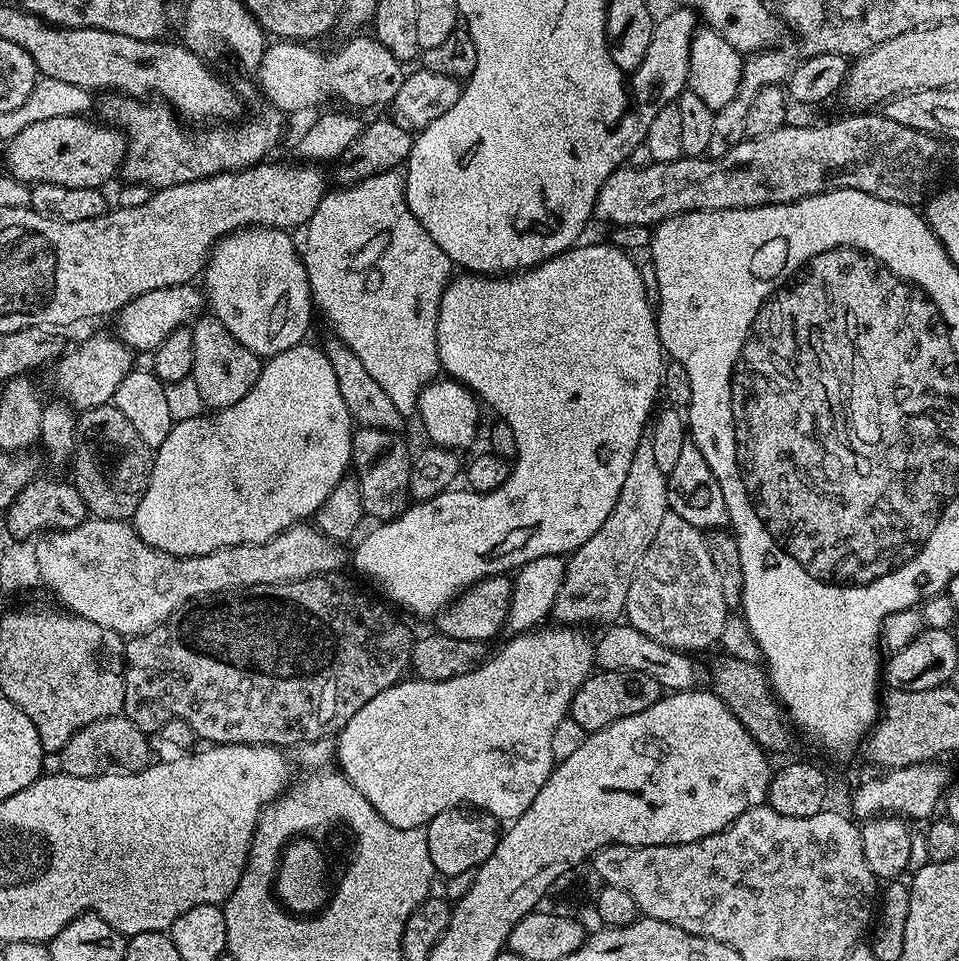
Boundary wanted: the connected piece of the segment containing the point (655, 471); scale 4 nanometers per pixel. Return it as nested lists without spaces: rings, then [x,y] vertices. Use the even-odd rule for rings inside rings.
[[[645,430],[638,446],[634,446],[634,458],[630,458],[630,470],[626,470],[626,482],[622,482],[622,494],[618,494],[610,518],[598,526],[594,538],[582,542],[582,546],[567,557],[551,619],[560,626],[584,626],[587,620],[604,626],[619,621],[638,562],[642,562],[646,546],[654,542],[658,525],[669,510],[668,478],[654,458],[651,431]]]

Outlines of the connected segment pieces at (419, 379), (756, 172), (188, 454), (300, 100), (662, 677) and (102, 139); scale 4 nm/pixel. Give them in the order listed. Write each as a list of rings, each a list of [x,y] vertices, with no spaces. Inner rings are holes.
[[[399,171],[379,172],[362,182],[341,187],[336,191],[340,192],[325,191],[318,210],[314,210],[314,214],[308,219],[306,231],[303,233],[303,235],[305,234],[304,244],[302,240],[304,269],[308,275],[308,285],[312,291],[315,307],[318,309],[319,315],[321,312],[328,319],[328,324],[332,327],[331,331],[335,336],[343,344],[350,346],[350,350],[354,350],[354,354],[358,354],[358,359],[366,366],[367,373],[374,378],[375,382],[378,382],[379,386],[382,386],[383,390],[386,390],[387,395],[394,402],[402,416],[404,418],[415,417],[418,412],[420,391],[428,383],[435,381],[441,371],[440,355],[436,345],[436,331],[438,330],[438,314],[440,313],[444,287],[448,285],[449,279],[454,272],[453,262],[442,250],[442,246],[438,246],[438,242],[431,240],[426,234],[426,230],[422,230],[418,218],[414,218],[410,214],[408,204],[404,200],[404,178]]]
[[[848,114],[845,120],[836,120],[833,124],[816,124],[813,128],[785,126],[774,130],[774,134],[745,138],[738,142],[738,146],[734,146],[734,150],[726,150],[726,154],[721,156],[684,156],[669,164],[650,163],[644,168],[616,168],[614,174],[610,174],[606,182],[602,182],[594,216],[597,221],[605,220],[608,226],[655,226],[672,216],[681,216],[684,212],[792,204],[796,200],[805,200],[808,196],[834,190],[858,190],[895,204],[920,206],[929,195],[928,187],[931,186],[932,179],[940,172],[940,143],[937,137],[906,126],[898,126],[898,122],[890,122],[890,118],[883,114]]]
[[[301,342],[290,350],[282,350],[261,367],[254,386],[241,400],[234,402],[234,406],[173,423],[170,434],[166,434],[166,442],[162,442],[162,446],[155,449],[148,485],[140,496],[138,510],[132,515],[130,523],[142,538],[142,542],[171,556],[201,556],[226,546],[265,544],[267,540],[282,534],[287,528],[305,523],[309,518],[315,517],[322,502],[330,498],[330,490],[334,490],[334,486],[338,486],[338,482],[344,479],[354,460],[352,455],[353,429],[348,428],[349,420],[348,413],[342,410],[340,400],[334,395],[332,371],[328,363],[322,363],[321,349],[311,348],[308,342]]]
[[[371,35],[348,40],[337,52],[315,52],[304,42],[272,42],[264,49],[258,69],[260,88],[269,105],[285,114],[300,112],[323,102],[326,94],[336,94],[353,109],[391,105],[406,75],[405,65]]]
[[[616,622],[605,627],[604,632],[594,644],[594,664],[605,672],[641,672],[650,674],[661,689],[673,692],[691,692],[700,680],[700,668],[687,652],[677,652],[670,646],[662,646],[662,642],[654,642],[654,638],[646,638],[642,630],[634,630],[627,622]]]
[[[63,116],[62,118],[46,118],[46,122],[33,122],[30,126],[26,126],[26,130],[22,130],[22,134],[18,134],[14,139],[7,141],[6,148],[8,148],[8,168],[7,171],[15,180],[20,180],[23,184],[57,184],[58,186],[70,186],[71,188],[98,188],[103,189],[104,183],[111,178],[112,175],[121,171],[124,154],[126,151],[126,137],[121,129],[115,126],[109,126],[107,123],[99,122],[95,124],[94,121],[88,120],[84,116]]]

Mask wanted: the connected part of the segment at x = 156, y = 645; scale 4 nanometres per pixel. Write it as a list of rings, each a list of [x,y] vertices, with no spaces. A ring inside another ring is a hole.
[[[337,570],[326,572],[323,576],[311,576],[305,580],[288,580],[285,584],[263,584],[253,588],[241,588],[235,592],[219,592],[175,608],[170,618],[166,618],[163,624],[154,626],[141,636],[131,637],[125,643],[123,716],[130,722],[134,722],[134,726],[138,726],[138,730],[146,734],[159,733],[171,719],[182,719],[193,727],[195,735],[201,741],[208,740],[204,742],[212,746],[217,744],[303,746],[339,733],[341,728],[348,725],[350,718],[354,718],[354,714],[358,714],[358,710],[362,710],[362,706],[370,702],[370,698],[382,694],[382,690],[405,679],[412,662],[414,643],[411,630],[391,612],[393,609],[387,603],[379,604],[374,597],[367,596],[350,577],[343,576],[344,574],[343,571]]]

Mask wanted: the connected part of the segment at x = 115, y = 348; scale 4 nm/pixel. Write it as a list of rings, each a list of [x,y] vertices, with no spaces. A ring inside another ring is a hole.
[[[96,332],[93,336],[86,337],[77,348],[69,347],[64,355],[55,361],[52,384],[73,409],[97,408],[112,403],[114,390],[118,390],[122,378],[134,371],[132,349],[127,348],[119,336],[108,332]]]

